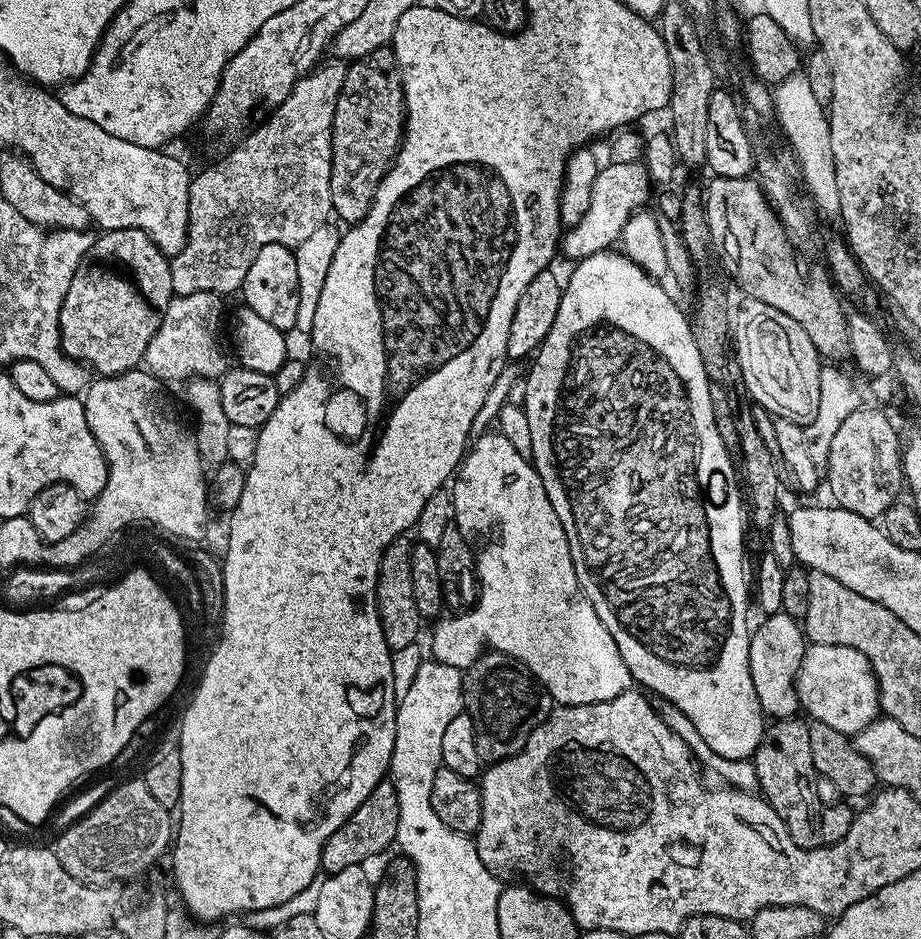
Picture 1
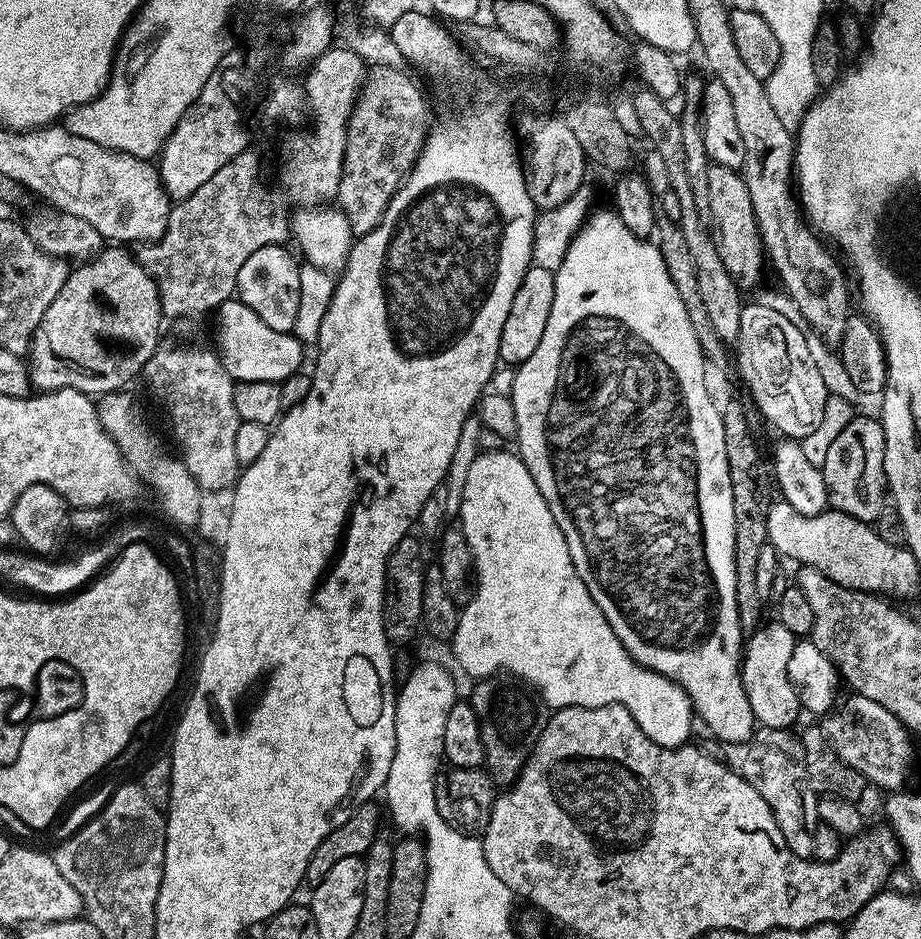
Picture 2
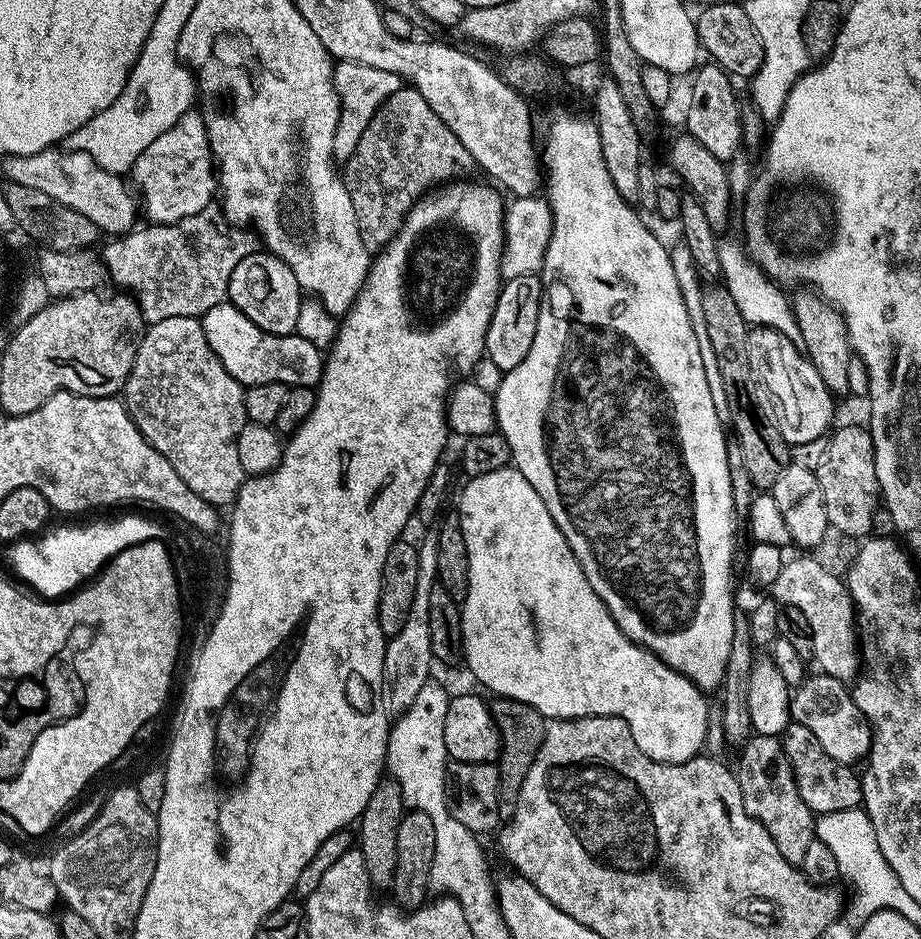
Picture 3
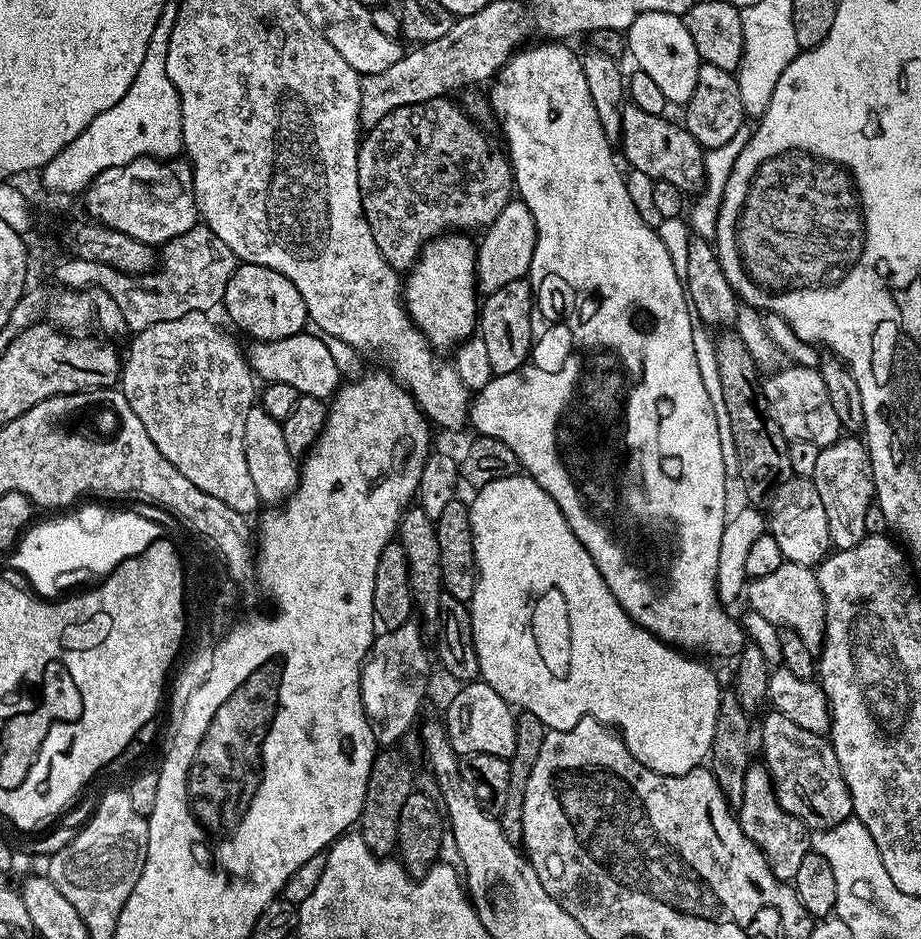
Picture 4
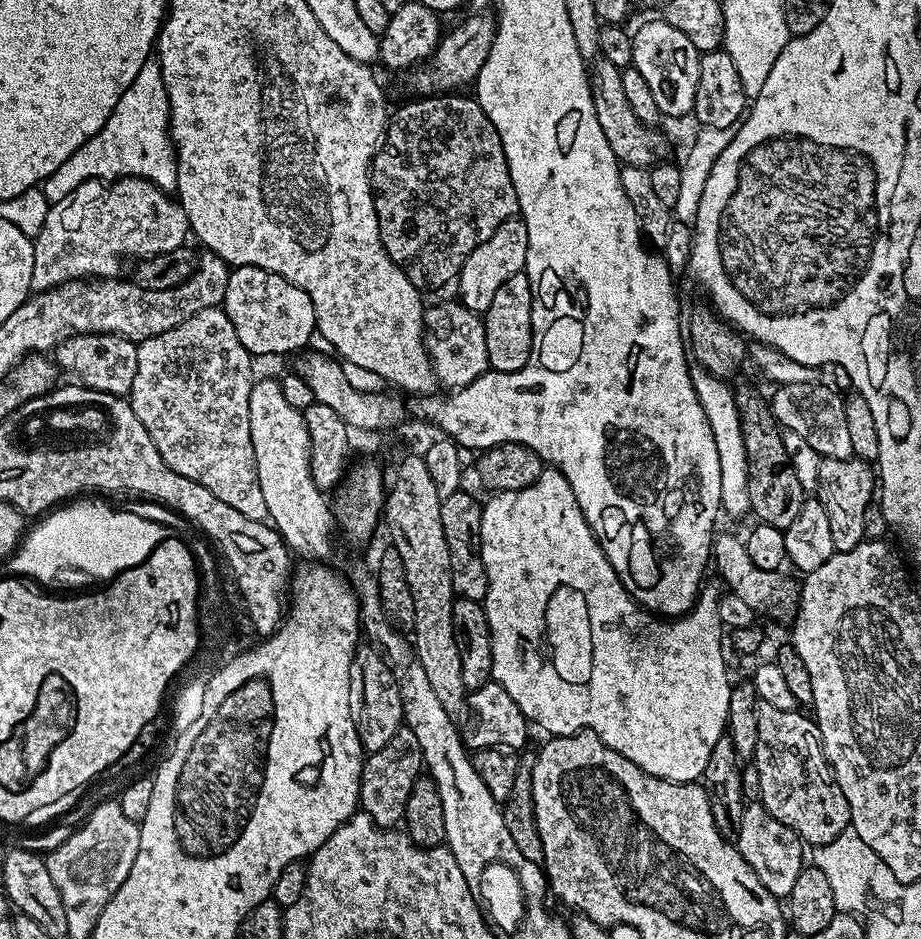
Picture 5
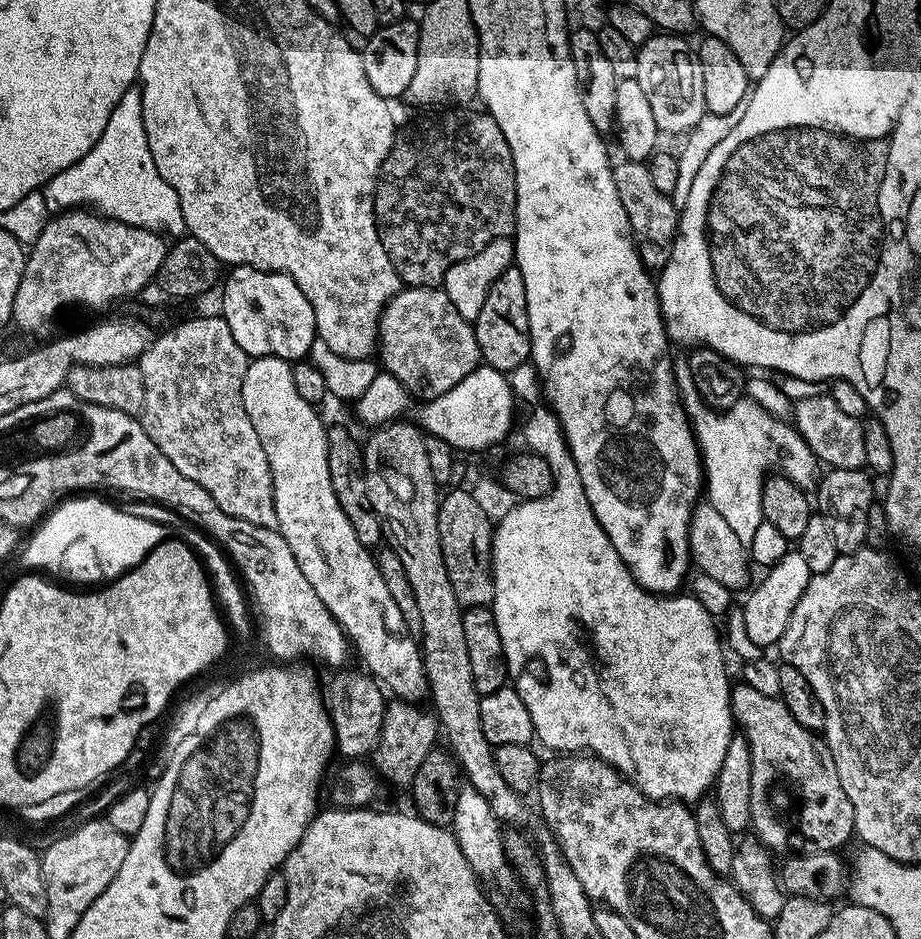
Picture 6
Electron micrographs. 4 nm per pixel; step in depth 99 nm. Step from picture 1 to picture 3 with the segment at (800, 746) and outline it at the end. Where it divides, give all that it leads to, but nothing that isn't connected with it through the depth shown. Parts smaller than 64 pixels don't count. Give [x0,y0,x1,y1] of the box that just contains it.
[734,734,818,866]

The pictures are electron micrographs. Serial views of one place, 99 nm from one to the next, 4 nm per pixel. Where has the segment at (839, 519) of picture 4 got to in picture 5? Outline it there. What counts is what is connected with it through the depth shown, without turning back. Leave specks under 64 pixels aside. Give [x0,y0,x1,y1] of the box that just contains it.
[815,458,878,551]

